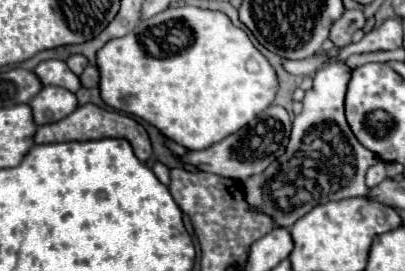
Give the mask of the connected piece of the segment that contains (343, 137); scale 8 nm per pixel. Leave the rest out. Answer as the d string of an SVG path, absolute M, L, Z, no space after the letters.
M344 62L326 64L320 68L314 76L314 86L302 100L302 114L294 118L284 156L280 156L260 176L250 176L244 182L248 206L256 212L268 214L280 228L290 228L316 204L352 196L370 196L364 174L372 164L378 162L378 156L356 140L344 118L344 96L348 80L350 68Z

